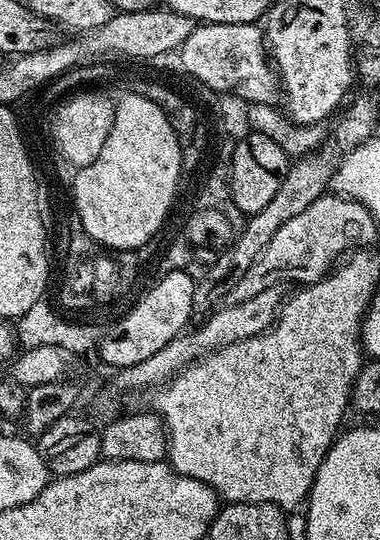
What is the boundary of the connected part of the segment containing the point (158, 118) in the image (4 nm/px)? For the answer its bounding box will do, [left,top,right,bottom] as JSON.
[73,92,175,250]

